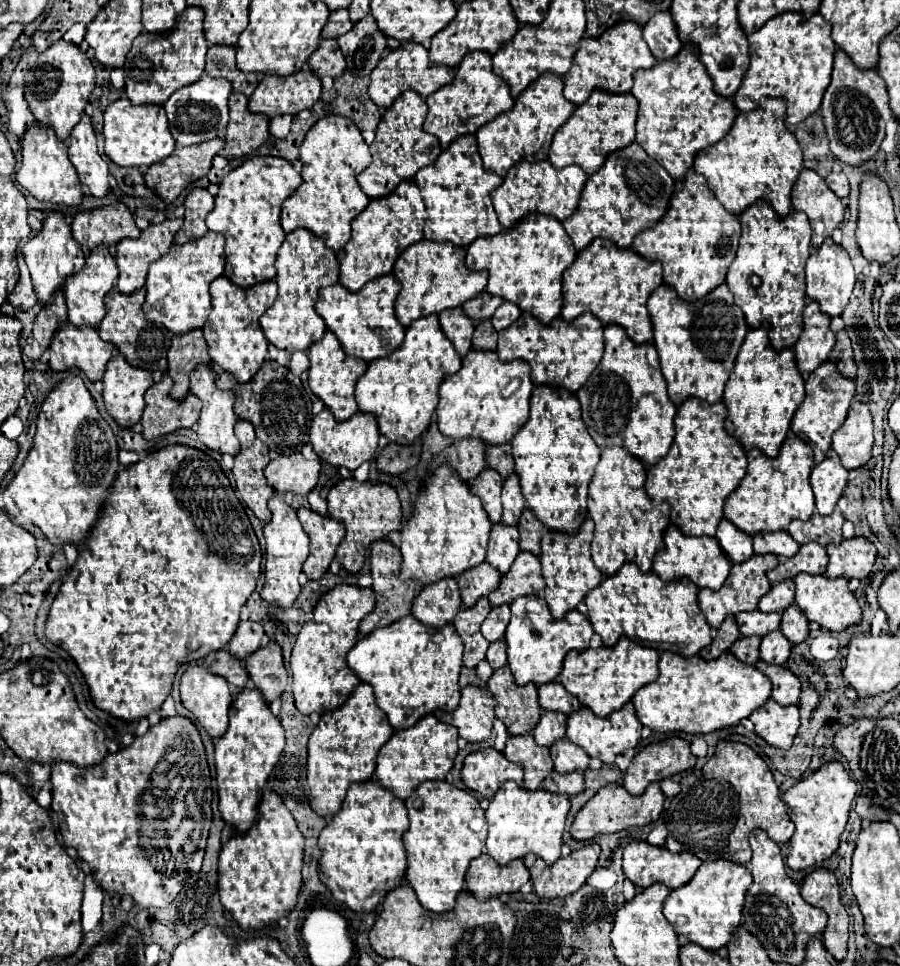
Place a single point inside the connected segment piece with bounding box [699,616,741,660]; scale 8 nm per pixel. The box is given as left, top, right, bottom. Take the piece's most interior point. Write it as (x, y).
(728, 633)

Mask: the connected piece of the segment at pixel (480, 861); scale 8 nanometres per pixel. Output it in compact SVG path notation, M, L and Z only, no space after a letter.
M483 854L475 862L471 862L465 878L465 888L475 898L485 902L493 896L513 894L525 882L529 882L529 874L523 866L523 860L511 862L511 866L499 866L497 862L493 862L493 858L487 858L487 854Z

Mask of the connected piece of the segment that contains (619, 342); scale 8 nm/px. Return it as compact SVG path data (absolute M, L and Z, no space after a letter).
M615 324L607 326L605 328L603 360L599 362L599 366L593 370L587 384L577 394L577 400L581 404L581 412L583 412L583 422L587 426L587 432L595 440L595 444L599 448L623 446L629 454L639 458L643 464L647 464L647 466L657 464L667 454L667 450L673 442L673 436L675 436L673 420L675 420L677 408L669 400L665 386L667 384L665 384L665 378L661 374L661 366L659 366L659 360L657 360L655 346L653 344L637 346L627 338L627 334L621 326L615 326Z

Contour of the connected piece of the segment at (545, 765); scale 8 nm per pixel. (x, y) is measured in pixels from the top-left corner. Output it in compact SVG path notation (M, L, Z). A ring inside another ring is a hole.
M523 734L519 738L509 738L503 756L509 762L521 764L525 770L525 790L539 790L543 780L553 772L553 762L549 750L541 750L535 746L531 734Z

